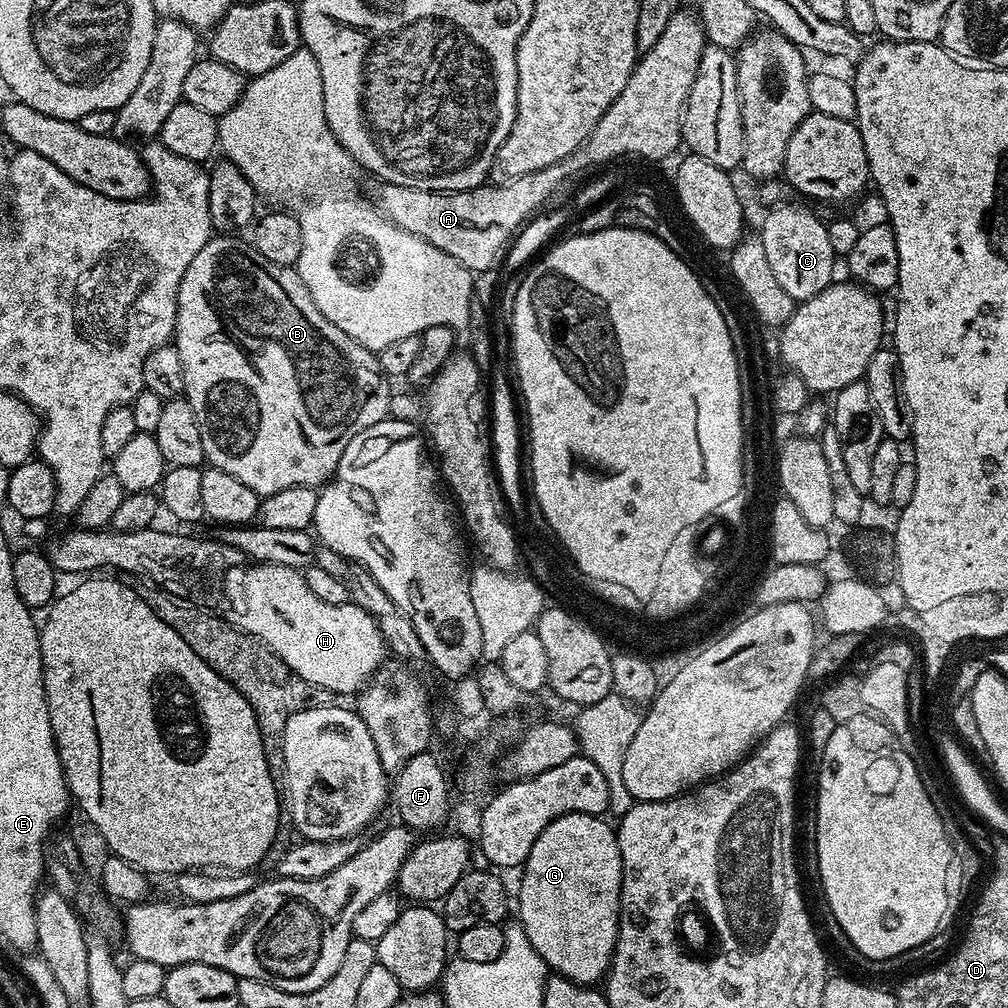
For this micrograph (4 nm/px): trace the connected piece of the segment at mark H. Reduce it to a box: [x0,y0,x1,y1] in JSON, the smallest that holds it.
[222,562,386,697]

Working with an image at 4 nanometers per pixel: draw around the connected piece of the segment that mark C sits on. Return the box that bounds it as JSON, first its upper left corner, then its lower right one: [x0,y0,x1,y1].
[758,202,838,302]

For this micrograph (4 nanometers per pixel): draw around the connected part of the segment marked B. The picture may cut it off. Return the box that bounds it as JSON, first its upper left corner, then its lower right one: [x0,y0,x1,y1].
[174,234,393,498]

